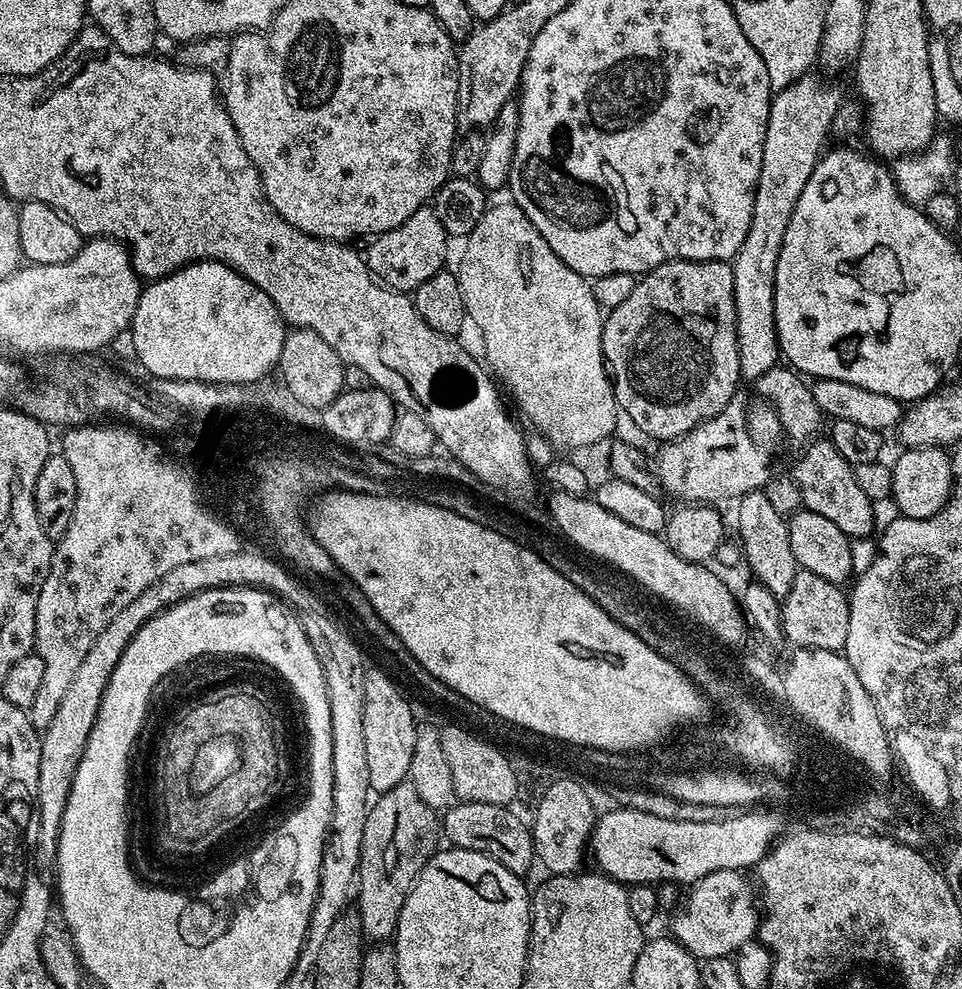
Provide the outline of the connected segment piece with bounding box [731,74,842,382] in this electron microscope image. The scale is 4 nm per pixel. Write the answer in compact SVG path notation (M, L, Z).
M804 75L772 97L766 138L762 142L762 170L758 174L754 194L754 214L750 218L750 230L731 261L738 366L741 377L748 382L757 380L782 360L774 318L778 254L782 250L782 238L786 238L786 226L790 226L790 214L794 214L798 194L802 194L814 166L825 151L824 142L830 138L834 112L842 99L842 93L834 85L814 75Z

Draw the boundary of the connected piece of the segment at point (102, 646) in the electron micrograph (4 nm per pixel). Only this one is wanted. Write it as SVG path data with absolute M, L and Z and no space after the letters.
M241 550L234 554L201 558L199 562L186 562L175 570L162 574L162 578L154 582L154 586L146 586L146 590L142 590L142 594L138 594L134 602L122 606L121 612L110 621L110 626L106 626L106 630L102 630L102 634L94 638L94 646L90 646L86 658L82 658L82 666L78 666L74 673L74 679L70 681L54 719L43 729L40 737L42 758L38 762L38 806L34 819L38 822L38 845L55 846L60 837L66 798L70 798L70 786L74 782L78 762L86 750L90 730L98 718L98 706L110 682L110 674L114 674L118 658L122 658L126 646L130 646L134 634L138 634L138 630L142 630L146 622L161 615L167 608L173 608L178 602L190 598L195 592L208 592L212 588L251 586L275 594L285 605L294 609L310 646L314 646L314 654L318 654L318 662L326 678L326 690L330 694L330 726L334 738L334 806L330 835L320 867L320 888L308 920L308 937L300 959L296 962L296 969L304 970L302 962L316 962L327 932L349 907L350 897L358 880L362 834L368 817L370 797L373 795L370 769L366 766L366 737L362 734L364 691L370 668L369 665L364 665L363 650L352 641L351 634L340 628L339 622L324 609L323 602L307 596L303 586L295 580L296 576L279 559L268 556Z

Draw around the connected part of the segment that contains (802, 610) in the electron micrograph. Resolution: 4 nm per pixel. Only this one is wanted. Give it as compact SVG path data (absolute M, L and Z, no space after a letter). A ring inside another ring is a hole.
M797 571L794 578L794 586L790 588L790 594L783 597L784 610L784 640L792 643L796 648L813 648L814 650L830 650L838 652L846 646L846 634L850 634L850 606L849 593L841 585L828 582L826 578L820 578L818 574Z

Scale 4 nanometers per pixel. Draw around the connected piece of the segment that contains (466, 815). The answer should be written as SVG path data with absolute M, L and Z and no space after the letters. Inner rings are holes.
M465 800L457 802L447 809L442 816L442 832L448 836L457 848L474 850L478 854L486 854L494 858L506 870L514 875L524 878L531 870L536 860L536 851L532 845L532 830L527 823L524 824L512 813L511 807L502 804L487 804L486 802L470 802Z

